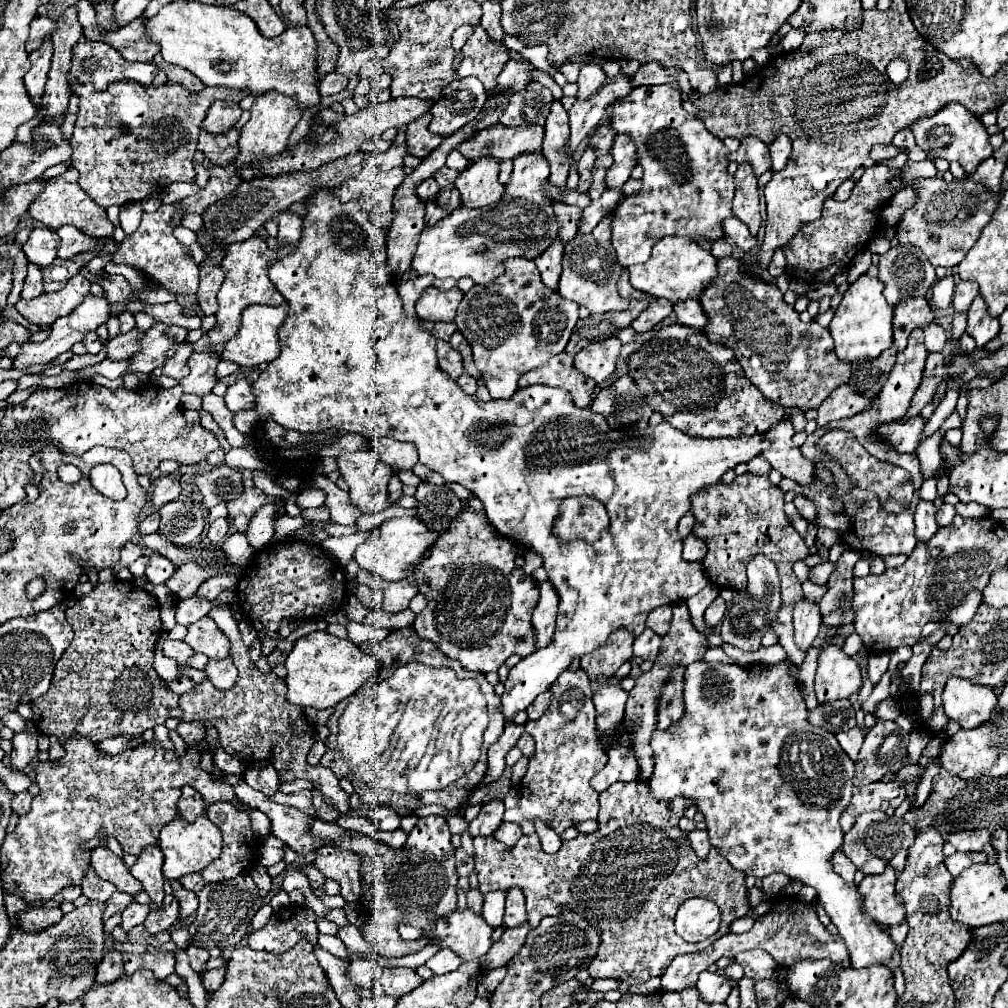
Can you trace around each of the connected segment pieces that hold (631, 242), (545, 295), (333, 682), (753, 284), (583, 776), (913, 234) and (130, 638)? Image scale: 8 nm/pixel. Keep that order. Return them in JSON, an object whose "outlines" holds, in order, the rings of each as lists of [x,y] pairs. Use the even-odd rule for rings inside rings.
{"outlines":[[[[640,85],[628,99],[618,99],[612,105],[610,127],[616,133],[626,133],[632,137],[638,153],[638,165],[644,169],[642,191],[630,197],[624,197],[612,211],[612,245],[618,255],[618,263],[622,267],[630,267],[636,263],[644,263],[650,257],[652,247],[664,235],[688,237],[692,241],[704,239],[714,243],[724,237],[722,223],[732,215],[732,195],[734,195],[734,179],[728,175],[726,163],[726,145],[712,135],[702,119],[686,113],[682,109],[682,93],[674,91],[668,85]]],[[[512,257],[504,261],[506,273],[488,287],[474,285],[458,307],[456,325],[474,351],[474,363],[494,399],[508,399],[518,389],[518,379],[546,365],[566,349],[578,321],[578,305],[550,291],[536,271],[534,261]]],[[[314,631],[306,637],[300,637],[292,651],[286,655],[284,667],[288,671],[286,699],[300,707],[328,709],[350,697],[364,681],[378,675],[378,661],[372,655],[366,655],[350,639],[338,639],[328,631]]],[[[734,257],[720,259],[716,279],[700,293],[698,299],[700,299],[704,313],[708,315],[708,323],[702,329],[704,335],[710,341],[722,343],[736,353],[736,359],[740,361],[746,377],[766,395],[766,399],[776,401],[782,407],[798,407],[802,411],[818,409],[818,403],[824,401],[832,389],[848,383],[850,363],[840,363],[836,359],[834,341],[830,337],[828,328],[820,327],[815,320],[809,323],[800,321],[798,311],[784,301],[778,285],[768,283],[768,281],[760,279],[758,275],[744,271],[744,265],[738,259],[734,259]],[[807,334],[810,334],[812,339],[809,345],[804,345],[802,338]]],[[[584,669],[578,671],[564,671],[550,687],[552,699],[548,711],[536,719],[526,723],[526,733],[530,733],[536,741],[536,753],[528,763],[528,771],[520,781],[520,801],[514,809],[506,809],[504,821],[522,825],[524,821],[544,821],[548,827],[552,827],[558,835],[566,831],[568,827],[574,827],[576,823],[596,819],[598,815],[598,793],[590,787],[592,777],[602,771],[602,767],[608,763],[604,749],[600,749],[598,735],[596,735],[596,709],[592,703],[594,691],[590,687],[590,679]]],[[[942,177],[916,179],[910,183],[910,187],[916,191],[916,203],[914,207],[906,209],[900,221],[894,225],[898,243],[918,247],[932,265],[942,265],[946,269],[958,265],[978,241],[980,231],[990,221],[1000,195],[990,193],[984,185],[972,183],[966,177],[950,183],[946,183]]],[[[130,581],[98,583],[88,595],[80,597],[66,609],[68,621],[74,629],[74,639],[56,663],[54,679],[46,695],[32,703],[34,725],[44,735],[56,735],[64,743],[72,733],[80,733],[92,743],[126,735],[140,737],[156,723],[164,723],[168,717],[180,717],[178,695],[166,687],[154,669],[154,647],[160,637],[160,607],[158,601],[146,593],[140,585]]]]}

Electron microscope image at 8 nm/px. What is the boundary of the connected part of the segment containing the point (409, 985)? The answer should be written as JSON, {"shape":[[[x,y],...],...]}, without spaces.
{"shape":[[[382,969],[380,983],[382,983],[382,989],[386,995],[402,997],[402,995],[414,991],[416,987],[420,987],[424,981],[412,969]]]}

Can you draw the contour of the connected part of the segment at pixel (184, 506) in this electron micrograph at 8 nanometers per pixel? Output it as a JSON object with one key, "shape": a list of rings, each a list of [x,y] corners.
{"shape":[[[170,501],[160,507],[160,535],[172,545],[192,543],[204,529],[202,509],[190,501]]]}

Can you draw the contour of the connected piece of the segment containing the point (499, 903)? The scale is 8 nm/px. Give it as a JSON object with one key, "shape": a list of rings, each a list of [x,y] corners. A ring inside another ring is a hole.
{"shape":[[[492,891],[492,893],[486,893],[484,895],[484,911],[482,911],[482,917],[492,927],[500,927],[502,925],[504,899],[506,899],[506,893],[504,891]]]}

